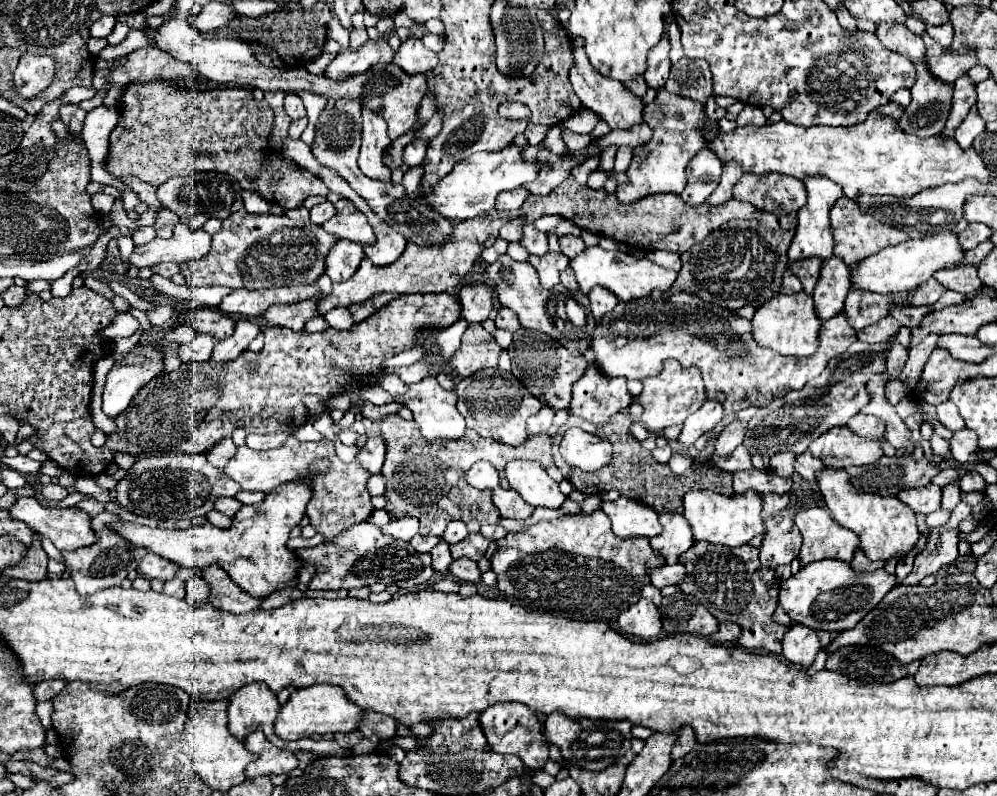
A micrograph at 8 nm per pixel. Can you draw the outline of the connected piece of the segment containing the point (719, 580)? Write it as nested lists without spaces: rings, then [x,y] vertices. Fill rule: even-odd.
[[[706,541],[692,545],[682,557],[680,563],[686,565],[686,579],[680,583],[684,593],[694,595],[718,621],[734,621],[742,627],[738,643],[746,649],[764,649],[764,653],[780,655],[782,637],[788,627],[782,627],[772,621],[772,613],[778,607],[780,581],[774,569],[768,569],[758,559],[758,549],[752,545],[740,547],[716,547]]]

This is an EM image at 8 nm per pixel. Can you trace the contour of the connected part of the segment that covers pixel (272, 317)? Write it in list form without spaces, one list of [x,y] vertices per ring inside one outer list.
[[[318,297],[300,301],[300,303],[292,303],[292,305],[272,305],[264,313],[264,321],[268,325],[302,331],[304,323],[316,315],[316,299]]]

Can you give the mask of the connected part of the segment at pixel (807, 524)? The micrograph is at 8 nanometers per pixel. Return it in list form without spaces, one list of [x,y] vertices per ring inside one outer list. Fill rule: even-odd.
[[[814,507],[802,511],[794,517],[794,523],[804,537],[798,555],[802,565],[820,559],[840,559],[844,563],[852,561],[852,555],[858,547],[858,537],[854,531],[840,527],[826,509]]]

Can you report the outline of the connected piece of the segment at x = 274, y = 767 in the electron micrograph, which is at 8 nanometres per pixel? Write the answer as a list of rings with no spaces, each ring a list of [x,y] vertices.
[[[262,729],[250,733],[250,737],[246,737],[244,741],[246,749],[250,749],[252,753],[258,753],[258,759],[252,761],[246,767],[246,777],[256,777],[256,775],[272,775],[272,773],[290,773],[292,769],[298,767],[298,759],[292,751],[286,749],[278,749],[276,745],[272,745],[266,735],[262,733]]]

